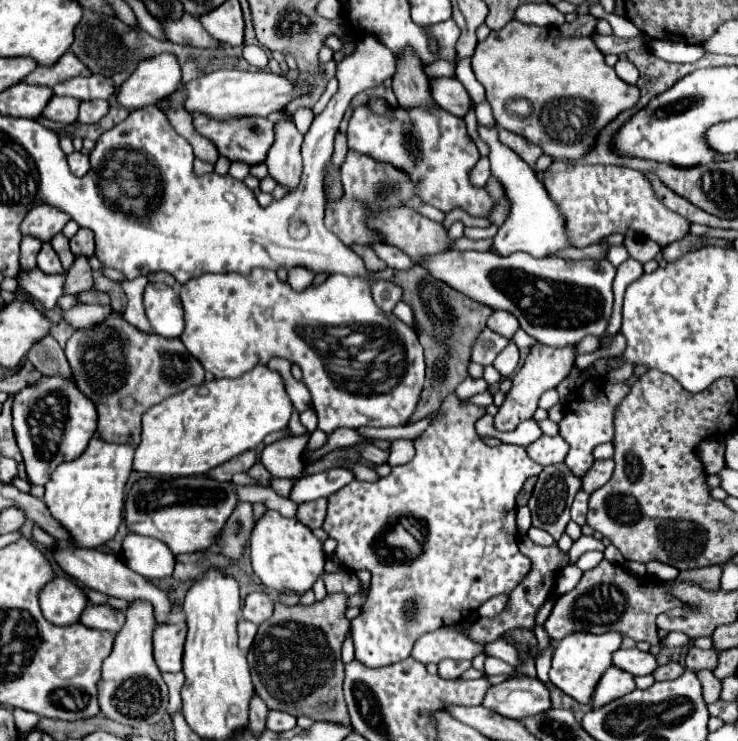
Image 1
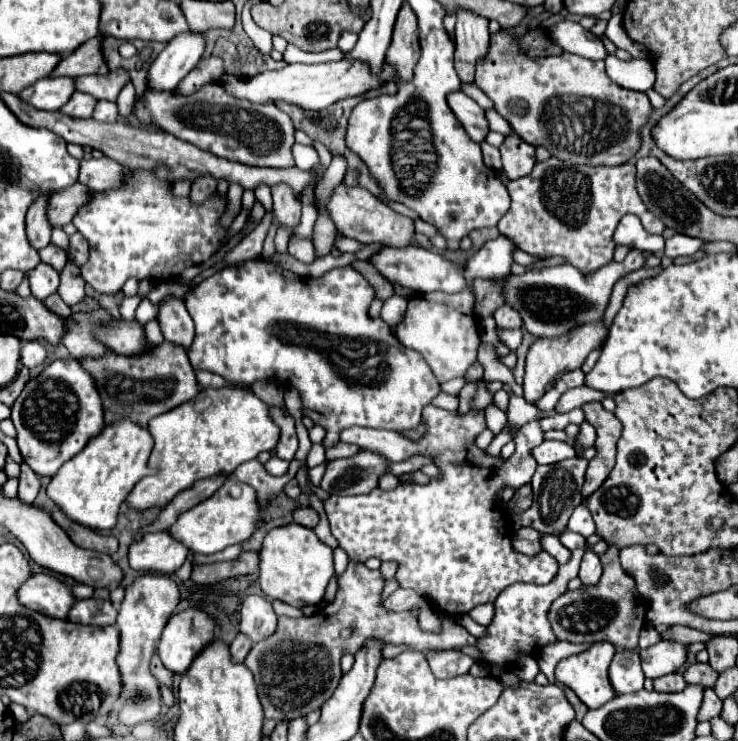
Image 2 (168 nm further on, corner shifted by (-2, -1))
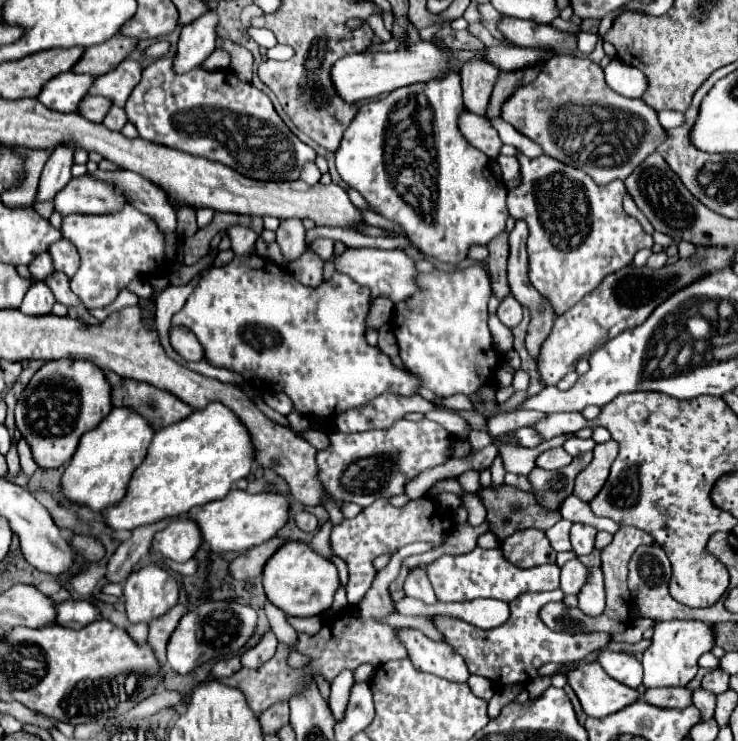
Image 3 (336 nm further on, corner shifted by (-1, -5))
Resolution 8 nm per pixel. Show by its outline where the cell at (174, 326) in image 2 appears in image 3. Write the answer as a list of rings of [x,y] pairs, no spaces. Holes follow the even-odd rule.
[[[174,327],[172,329],[170,345],[186,361],[202,361],[204,359],[204,349],[202,349],[200,341],[194,337],[192,331],[188,331],[184,327]]]

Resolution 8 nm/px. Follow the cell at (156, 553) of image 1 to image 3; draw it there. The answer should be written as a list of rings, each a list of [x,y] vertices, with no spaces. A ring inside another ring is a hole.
[[[180,517],[154,535],[152,551],[158,551],[164,557],[184,563],[192,559],[192,555],[200,545],[202,545],[202,535],[198,525],[194,525],[190,517]]]

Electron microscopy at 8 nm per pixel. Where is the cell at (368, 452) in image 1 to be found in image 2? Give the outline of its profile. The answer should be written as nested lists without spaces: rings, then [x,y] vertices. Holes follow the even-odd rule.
[[[337,443],[333,445],[333,449],[327,449],[327,459],[343,459],[343,457],[353,457],[355,453],[359,453],[361,449],[357,445],[345,445],[345,443]]]

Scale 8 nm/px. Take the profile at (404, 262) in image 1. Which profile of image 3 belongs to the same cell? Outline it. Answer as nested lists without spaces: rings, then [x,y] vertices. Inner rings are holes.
[[[314,239],[312,243],[308,243],[308,247],[316,253],[316,255],[320,255],[324,261],[328,261],[332,255],[334,255],[334,241],[332,239]]]

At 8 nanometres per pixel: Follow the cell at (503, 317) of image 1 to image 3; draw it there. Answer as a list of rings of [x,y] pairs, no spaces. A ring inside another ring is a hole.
[[[508,295],[500,301],[498,317],[508,329],[514,329],[522,321],[522,305],[512,295]]]

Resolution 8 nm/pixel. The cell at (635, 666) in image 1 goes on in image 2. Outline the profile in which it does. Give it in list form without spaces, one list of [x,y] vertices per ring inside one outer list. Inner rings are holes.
[[[659,641],[641,653],[643,673],[649,679],[657,679],[669,673],[675,673],[687,659],[687,651],[683,643],[677,641]]]

